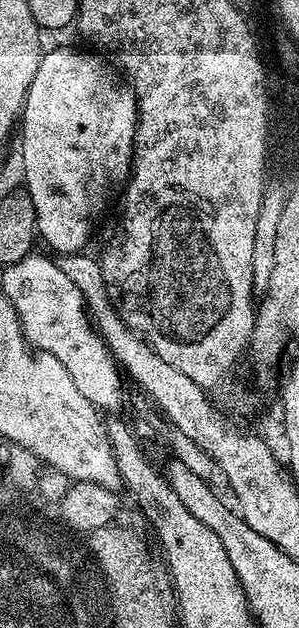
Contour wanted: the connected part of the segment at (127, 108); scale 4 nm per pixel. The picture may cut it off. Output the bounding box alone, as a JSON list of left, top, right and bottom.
[19,49,137,255]

